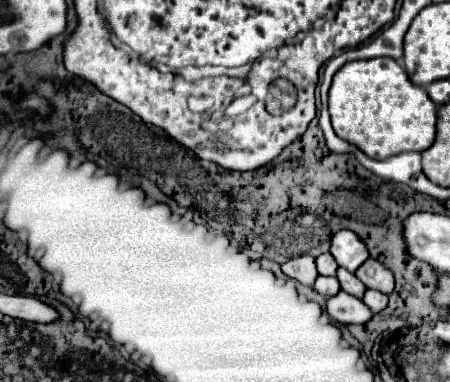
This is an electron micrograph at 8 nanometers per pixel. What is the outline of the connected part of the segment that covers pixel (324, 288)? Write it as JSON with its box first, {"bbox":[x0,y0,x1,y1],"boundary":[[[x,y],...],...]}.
{"bbox":[312,277,340,297],"boundary":[[[318,277],[312,289],[314,289],[314,291],[318,291],[320,295],[332,297],[332,295],[336,295],[336,293],[340,291],[340,283],[338,283],[338,279],[336,279],[336,277]]]}

